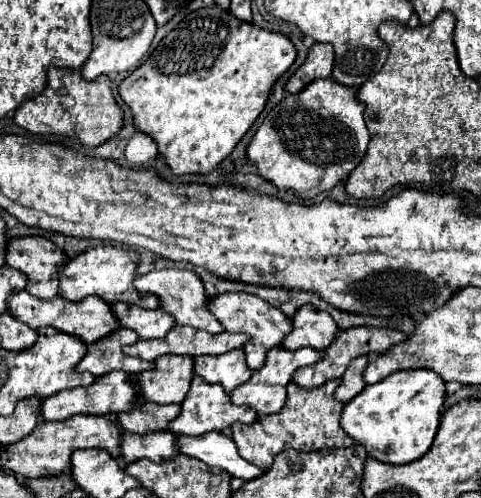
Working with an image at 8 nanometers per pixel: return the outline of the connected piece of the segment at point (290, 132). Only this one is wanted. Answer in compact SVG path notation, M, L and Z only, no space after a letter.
M317 79L309 83L303 93L287 93L285 99L267 113L247 147L247 157L257 163L259 175L275 183L279 191L293 191L313 199L323 191L331 191L361 163L369 143L363 111L365 105L357 99L355 89L335 79Z

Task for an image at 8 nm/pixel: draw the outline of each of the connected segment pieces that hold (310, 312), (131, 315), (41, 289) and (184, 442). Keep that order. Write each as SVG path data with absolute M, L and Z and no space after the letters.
M303 305L293 317L293 331L283 341L283 347L291 351L301 347L313 347L325 351L335 341L337 333L339 327L327 311Z
M115 303L113 311L121 325L137 331L141 339L163 339L177 325L175 319L163 309L143 309L139 305Z
M15 237L7 249L7 265L29 277L27 291L39 299L59 295L59 267L67 261L67 253L45 237Z
M207 433L201 437L189 437L189 435L179 435L177 437L177 449L181 455L195 457L211 467L221 467L233 477L241 477L245 481L259 477L263 471L259 467L251 467L239 453L233 443L233 439L225 437L223 433Z

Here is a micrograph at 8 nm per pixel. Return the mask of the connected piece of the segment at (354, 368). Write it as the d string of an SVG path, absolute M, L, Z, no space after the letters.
M359 357L359 359L355 359L355 363L351 363L351 367L347 367L347 371L343 375L343 381L335 391L335 397L341 403L351 401L355 395L359 395L365 389L365 385L367 385L363 381L365 367L367 367L367 357Z

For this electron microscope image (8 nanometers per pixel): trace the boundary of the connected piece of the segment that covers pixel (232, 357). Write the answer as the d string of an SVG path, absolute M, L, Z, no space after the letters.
M241 349L229 351L227 355L209 357L203 355L195 359L195 373L207 383L219 383L227 393L231 393L241 383L247 383L253 371L247 367L245 353Z

